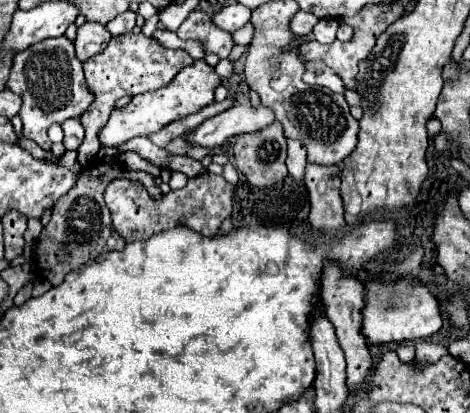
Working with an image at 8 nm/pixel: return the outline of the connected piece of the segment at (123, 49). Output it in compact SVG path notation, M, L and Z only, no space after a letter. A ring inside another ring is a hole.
M124 33L124 35L112 37L112 41L108 43L108 47L102 53L94 55L92 59L88 59L84 63L84 75L86 75L88 87L92 87L94 103L92 103L92 109L88 109L88 113L84 113L80 117L84 121L85 129L85 137L77 150L77 160L80 161L80 165L86 167L98 155L101 148L98 133L106 125L110 111L120 97L134 97L134 95L146 93L146 91L160 89L162 85L168 85L180 69L184 69L192 63L194 63L194 59L186 51L166 49L156 39L146 37L142 33L140 35Z

